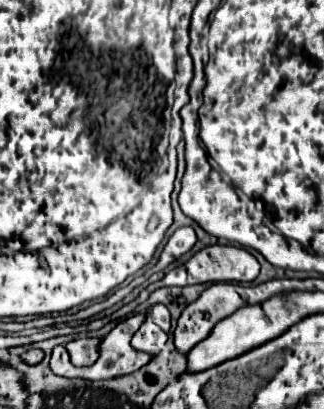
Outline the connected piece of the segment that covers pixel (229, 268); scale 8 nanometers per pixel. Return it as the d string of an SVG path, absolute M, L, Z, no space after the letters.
M206 246L203 250L199 250L195 256L191 256L183 266L171 270L165 280L160 280L149 284L132 302L124 305L122 308L103 318L96 318L89 324L89 331L94 331L102 328L108 322L125 318L129 312L144 301L146 301L150 294L156 289L164 286L191 286L191 284L205 284L205 282L253 282L259 274L259 262L253 254L249 254L246 249L239 248L239 246Z

